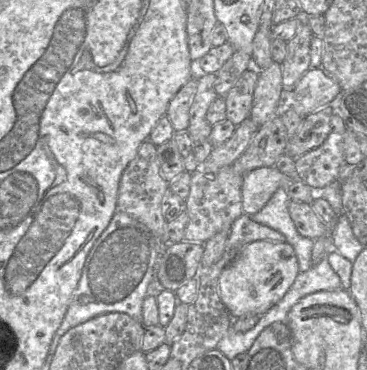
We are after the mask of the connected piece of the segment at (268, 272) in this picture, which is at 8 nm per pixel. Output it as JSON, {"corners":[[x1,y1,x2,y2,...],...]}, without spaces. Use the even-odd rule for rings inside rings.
{"corners":[[254,241,247,244,221,271,218,279,219,296,232,319,243,315,262,316,283,298,298,273,296,254,289,243]]}

